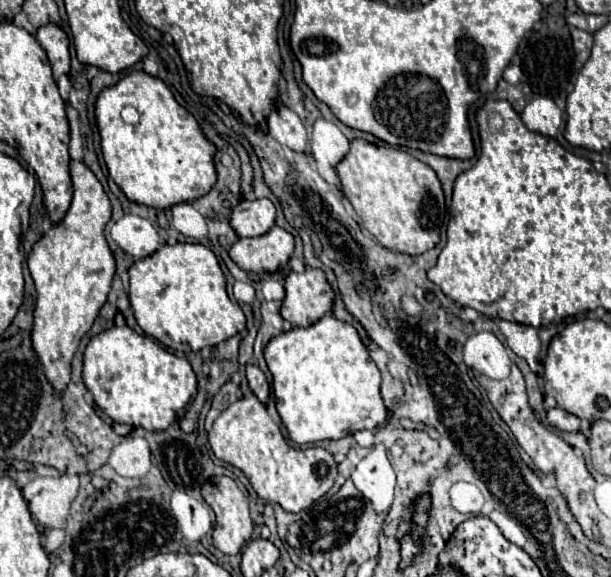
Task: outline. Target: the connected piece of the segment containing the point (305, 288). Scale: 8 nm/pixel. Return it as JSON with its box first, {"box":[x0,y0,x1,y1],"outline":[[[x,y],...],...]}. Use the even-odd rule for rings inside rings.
{"box":[280,266,334,326],"outline":[[[308,266],[304,272],[290,272],[284,288],[286,298],[280,314],[292,326],[312,326],[332,308],[334,292],[322,270]]]}

